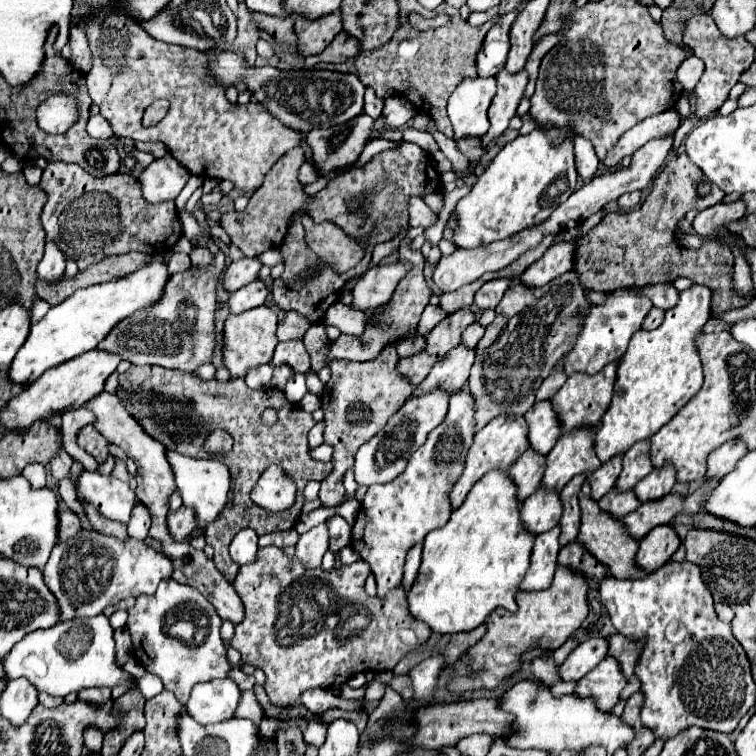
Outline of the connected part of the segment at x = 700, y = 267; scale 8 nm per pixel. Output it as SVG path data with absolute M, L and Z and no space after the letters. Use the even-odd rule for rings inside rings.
M684 152L672 158L656 176L654 188L642 208L606 214L598 226L584 234L574 256L574 270L580 272L584 288L596 292L614 292L628 284L648 286L658 282L674 282L678 276L688 276L694 284L704 284L712 290L714 314L724 314L732 308L748 304L746 298L732 290L734 260L694 262L694 258L688 258L688 254L684 254L674 240L674 228L686 216L686 212L704 210L722 202L722 198L724 192L716 184L710 184L702 170L692 164Z

